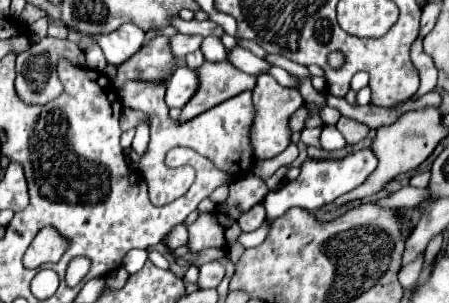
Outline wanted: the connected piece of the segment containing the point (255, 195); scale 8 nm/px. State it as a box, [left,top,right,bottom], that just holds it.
[227,176,269,218]

